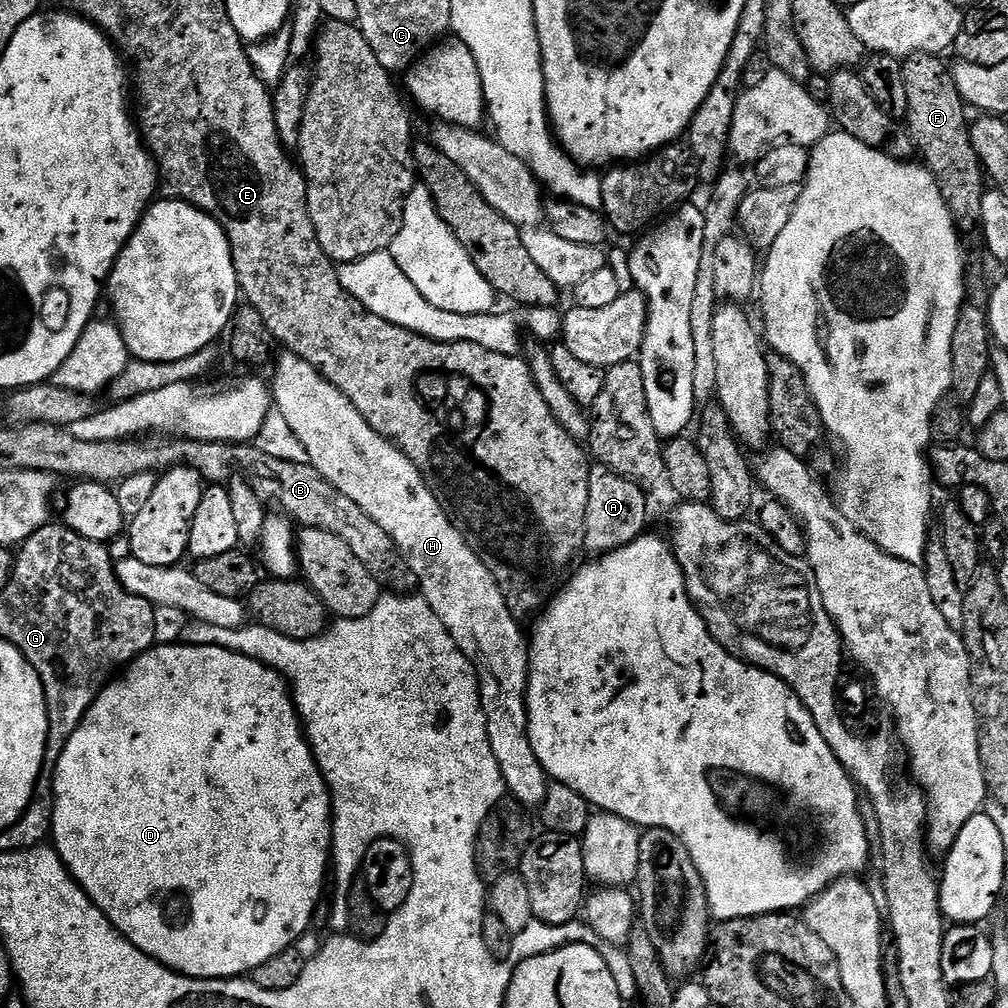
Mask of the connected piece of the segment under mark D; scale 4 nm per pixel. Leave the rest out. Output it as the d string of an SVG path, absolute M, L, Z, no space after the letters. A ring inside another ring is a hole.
M183 642L162 644L153 646L148 651L143 652L141 656L137 656L131 664L127 665L123 675L105 684L104 689L96 695L96 701L88 707L88 713L84 715L82 722L74 730L74 734L66 742L66 746L56 763L50 840L56 849L56 853L60 855L64 865L68 867L69 874L80 883L81 890L99 906L102 914L106 914L108 921L135 948L142 950L149 958L163 964L165 968L171 968L172 971L178 972L182 976L191 976L193 980L240 978L245 974L250 974L258 966L262 966L262 962L270 962L270 958L274 958L274 954L289 951L295 945L292 943L311 926L312 915L316 912L316 903L320 900L320 891L324 888L324 871L327 868L329 871L330 868L332 795L328 792L328 783L324 780L320 767L316 765L312 748L308 745L304 729L300 723L300 713L296 711L289 685L275 668L268 668L260 661L242 655L241 652L231 652L218 646L194 646Z

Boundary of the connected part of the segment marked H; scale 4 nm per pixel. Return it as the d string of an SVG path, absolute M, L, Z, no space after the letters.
M287 350L281 351L281 356L275 357L276 369L270 379L270 391L274 401L274 408L279 411L290 430L297 435L298 441L306 448L309 463L315 467L322 477L326 478L333 487L356 502L390 534L396 544L396 549L404 558L409 573L420 583L419 595L434 610L434 614L446 626L450 638L462 650L464 657L476 667L476 675L480 682L480 701L482 710L486 714L486 734L490 738L490 750L494 750L494 758L498 758L498 770L502 770L505 789L510 793L511 799L524 805L525 809L539 809L541 802L546 798L546 790L550 777L544 767L538 762L534 754L534 746L530 746L528 733L528 649L529 641L526 632L520 629L521 621L506 606L506 598L494 578L490 574L488 565L468 545L462 533L450 522L450 518L442 510L438 498L429 490L428 483L422 474L406 458L401 448L396 447L391 440L378 434L358 414L358 410L320 373L310 362L298 358L298 354Z

